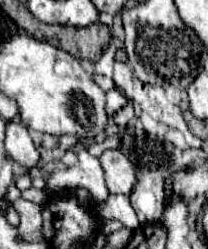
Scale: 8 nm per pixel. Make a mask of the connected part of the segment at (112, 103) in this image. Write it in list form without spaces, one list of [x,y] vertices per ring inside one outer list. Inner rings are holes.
[[[112,89],[112,91],[108,91],[106,93],[106,111],[108,111],[108,115],[112,117],[118,109],[122,109],[124,105],[126,105],[126,97],[122,97],[116,89]]]

